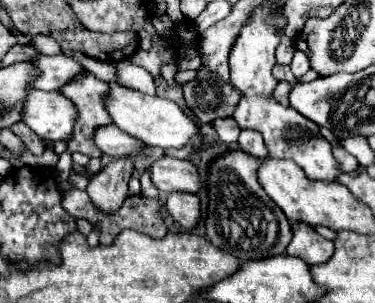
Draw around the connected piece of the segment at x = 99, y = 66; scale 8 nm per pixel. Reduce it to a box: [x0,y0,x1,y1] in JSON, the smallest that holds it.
[72,51,116,81]

